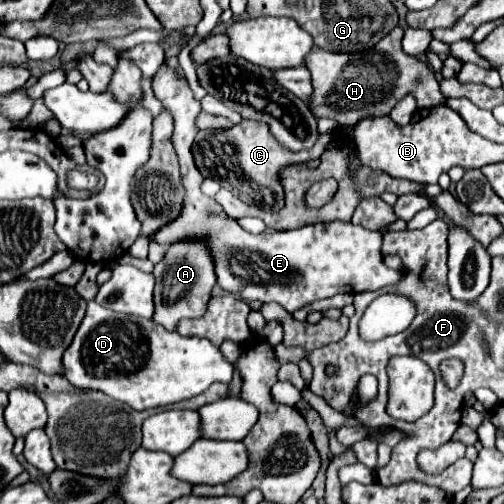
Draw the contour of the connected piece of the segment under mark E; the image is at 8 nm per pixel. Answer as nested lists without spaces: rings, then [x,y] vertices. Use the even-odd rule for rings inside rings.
[[[163,65],[153,77],[153,91],[163,107],[175,117],[173,145],[179,155],[185,203],[181,215],[177,215],[173,223],[167,223],[167,227],[161,227],[161,231],[155,231],[149,241],[159,245],[173,245],[183,239],[203,241],[209,247],[209,253],[213,253],[217,285],[221,289],[227,293],[243,295],[245,301],[275,301],[289,313],[295,313],[311,301],[327,299],[337,293],[373,291],[385,285],[397,285],[401,281],[401,271],[393,271],[383,265],[379,231],[369,231],[359,225],[341,221],[315,223],[293,231],[275,231],[261,235],[243,231],[215,199],[201,193],[203,177],[191,157],[191,145],[199,131],[195,121],[201,113],[201,105],[193,97],[193,91],[167,65]]]

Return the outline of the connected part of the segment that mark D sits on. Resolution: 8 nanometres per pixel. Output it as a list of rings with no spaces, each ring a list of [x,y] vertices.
[[[95,301],[87,303],[85,319],[65,349],[61,367],[61,375],[73,387],[101,391],[137,411],[191,399],[213,381],[231,383],[235,371],[211,341],[181,337],[149,319],[109,311]]]

